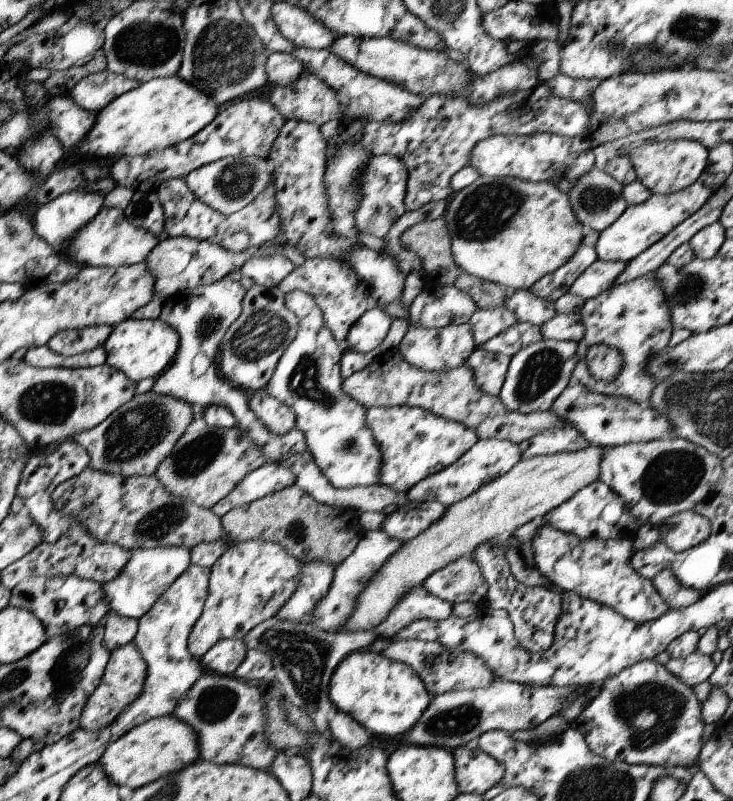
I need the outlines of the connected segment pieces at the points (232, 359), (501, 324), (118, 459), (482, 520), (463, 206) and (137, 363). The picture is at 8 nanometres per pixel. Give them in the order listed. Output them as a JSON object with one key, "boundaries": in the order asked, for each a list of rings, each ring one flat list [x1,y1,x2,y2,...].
{"boundaries":[[[255,284,245,292,240,316,225,334,218,354,220,371,247,393,264,389,298,327,299,318,285,305,285,294,278,287]],[[504,305,491,309,478,309,468,324,471,326,474,342,481,347,487,340,503,333,518,322,516,315]],[[148,391,132,397,132,400,120,406,106,420,90,430,75,434,72,440,80,443,80,446,88,451,91,458,89,467,95,471,120,475,124,478,147,477,155,474,157,466,160,466,160,463,172,452,177,440,188,428,193,427,194,418,193,407,189,402]],[[588,445,577,451,522,457,506,474,482,485,468,498,447,507,438,522,405,542,369,580,357,598,356,610,347,618,341,630,373,630,405,598,408,589,422,585,433,572,460,557,472,556,475,548,484,541,510,538,523,524,542,518,579,490,598,481,604,453,604,447]],[[480,175,472,184,450,197,442,218,451,236,451,251,456,264,473,277,501,284,514,292,529,289,537,280,564,266,576,254,585,237,583,224,574,214,568,194,550,181,532,182]],[[126,319,119,322,104,342,106,364,118,369,135,383,144,378,156,378,172,362,179,350,179,334,169,324,158,319]]]}

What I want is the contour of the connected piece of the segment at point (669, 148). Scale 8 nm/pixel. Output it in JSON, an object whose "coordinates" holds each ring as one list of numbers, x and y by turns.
{"coordinates":[[688,139,667,140,648,143,630,153,637,180,651,194,667,195,688,188,704,172,709,150,698,141]]}

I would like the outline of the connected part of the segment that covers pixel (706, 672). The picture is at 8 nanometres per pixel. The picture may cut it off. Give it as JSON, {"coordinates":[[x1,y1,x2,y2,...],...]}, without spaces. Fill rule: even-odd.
{"coordinates":[[698,652,688,655,686,658,670,658,663,665,670,674,692,688,700,682,708,680,712,671,716,668,711,656]]}

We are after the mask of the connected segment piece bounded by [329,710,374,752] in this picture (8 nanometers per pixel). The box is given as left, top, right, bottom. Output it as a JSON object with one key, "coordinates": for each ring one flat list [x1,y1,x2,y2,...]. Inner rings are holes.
{"coordinates":[[334,710,330,716,329,728,334,740,351,751,370,746,373,731,365,729,349,714]]}

